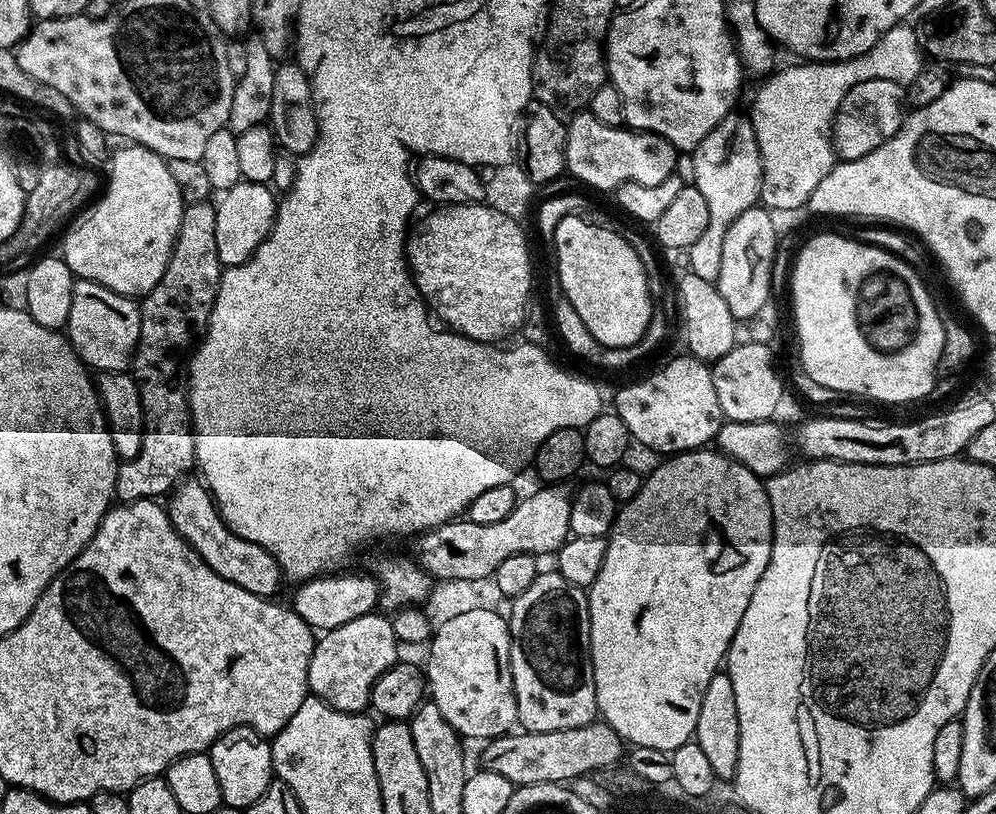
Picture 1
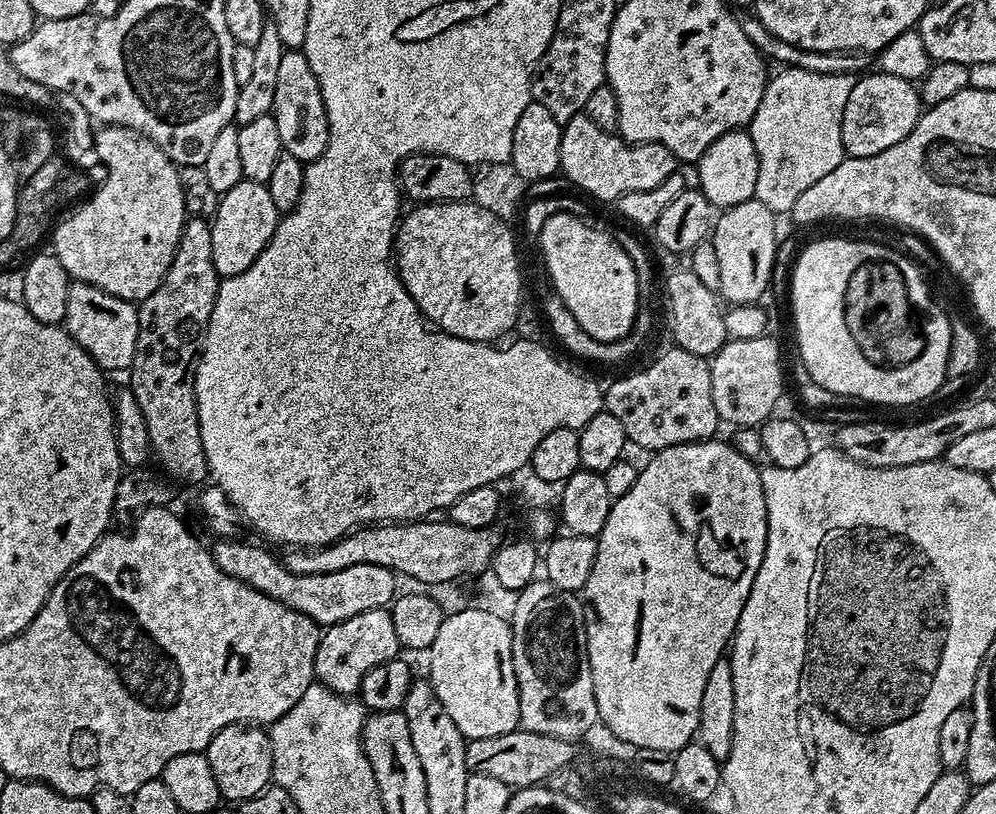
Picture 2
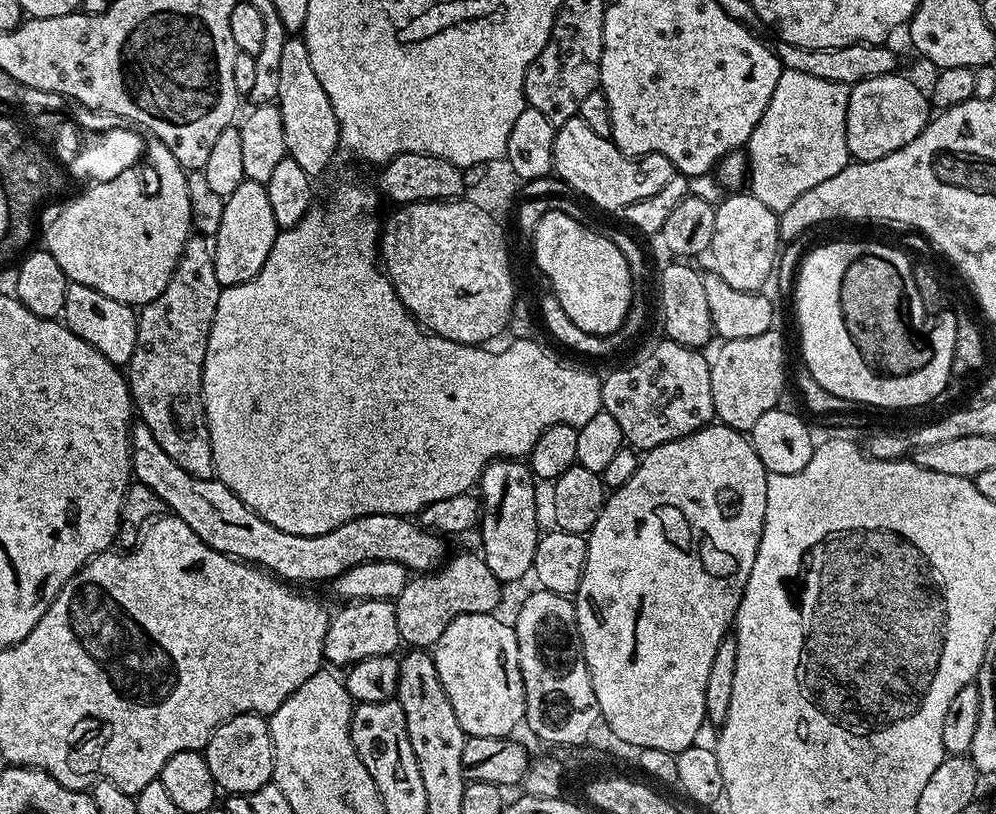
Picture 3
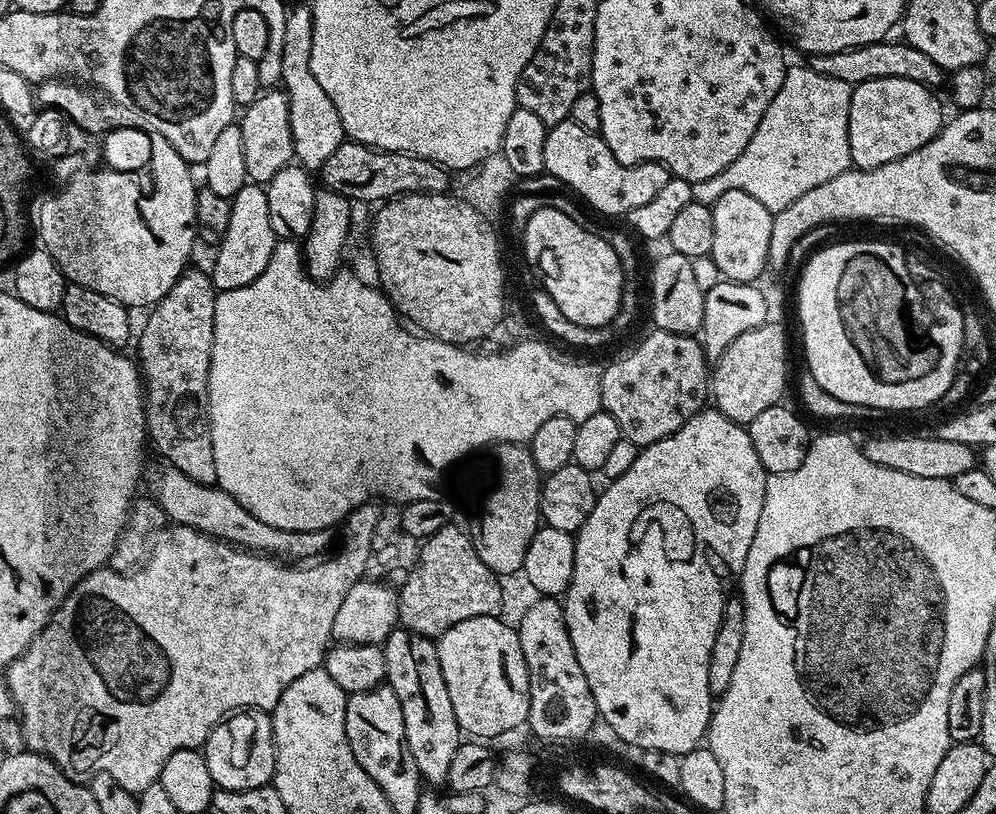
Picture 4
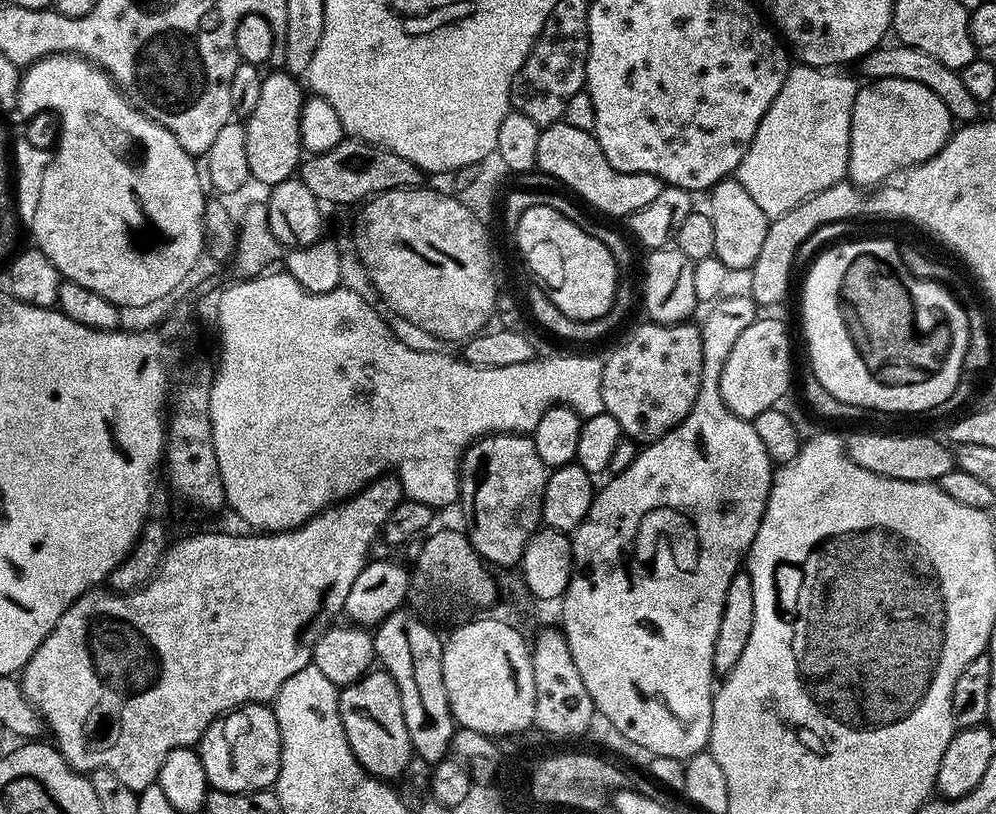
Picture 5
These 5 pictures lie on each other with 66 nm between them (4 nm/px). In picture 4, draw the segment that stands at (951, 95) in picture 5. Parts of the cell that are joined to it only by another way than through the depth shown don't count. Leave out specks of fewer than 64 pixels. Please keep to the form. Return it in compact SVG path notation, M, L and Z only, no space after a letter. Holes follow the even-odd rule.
M885 38L866 46L838 50L834 54L809 55L806 64L818 74L826 74L826 78L838 78L838 82L846 82L853 86L870 82L874 78L910 78L933 90L939 89L939 84L941 87L945 83L946 72L938 66L938 62L926 58L922 50L910 46L907 42L892 39Z

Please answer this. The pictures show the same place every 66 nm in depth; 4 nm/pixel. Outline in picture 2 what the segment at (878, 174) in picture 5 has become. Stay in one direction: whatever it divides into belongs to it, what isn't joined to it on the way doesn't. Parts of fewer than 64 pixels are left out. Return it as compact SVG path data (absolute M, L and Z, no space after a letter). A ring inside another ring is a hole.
M873 72L873 76L864 74L857 79L850 98L846 98L846 110L842 110L842 146L849 157L870 158L882 154L882 150L890 150L920 120L922 105L917 85L894 74Z

